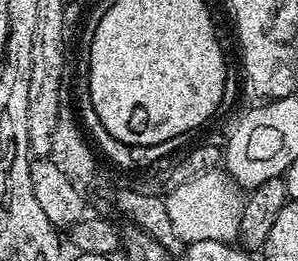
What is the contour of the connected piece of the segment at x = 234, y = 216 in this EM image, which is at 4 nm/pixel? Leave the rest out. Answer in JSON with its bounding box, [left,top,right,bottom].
[164,168,242,243]

